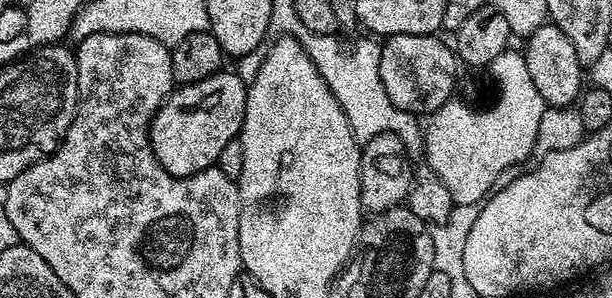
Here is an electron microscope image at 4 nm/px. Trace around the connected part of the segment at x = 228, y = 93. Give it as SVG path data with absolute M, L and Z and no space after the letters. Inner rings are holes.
M221 68L217 74L206 76L206 80L198 80L185 86L177 85L172 93L161 101L164 103L157 110L155 107L148 123L148 145L152 147L158 164L162 164L162 168L175 178L189 178L203 170L213 169L218 156L222 156L222 148L239 139L247 99L248 86L245 79L241 78L239 73L232 71L231 74L228 68Z

